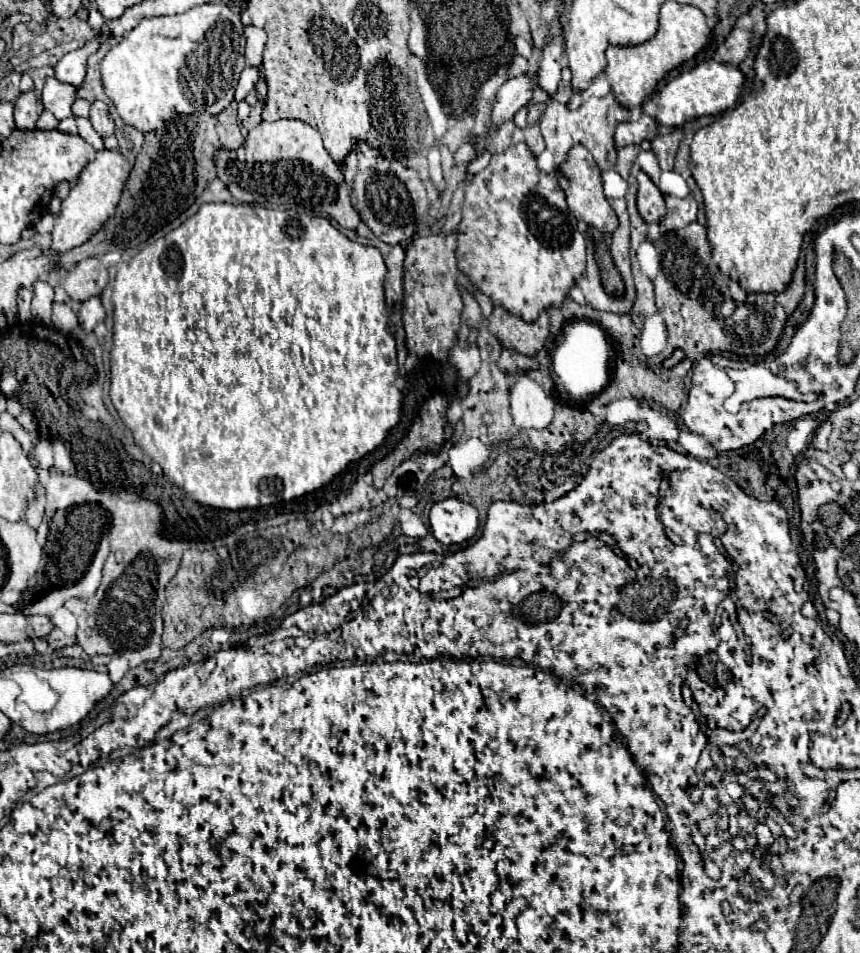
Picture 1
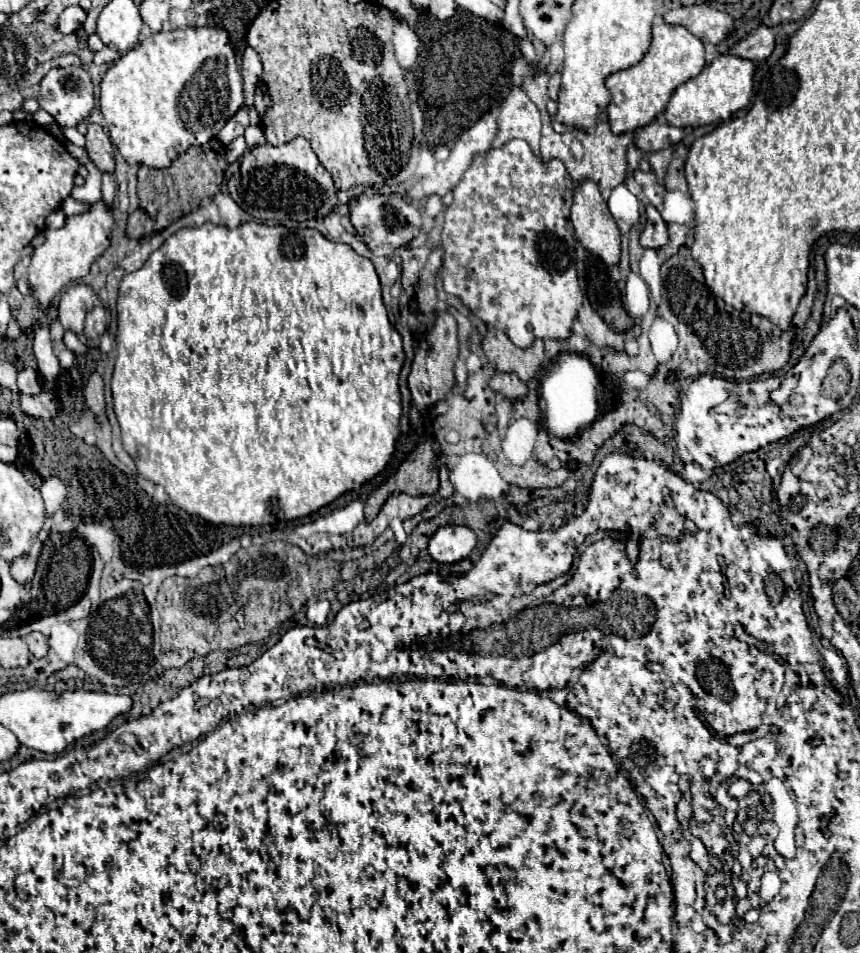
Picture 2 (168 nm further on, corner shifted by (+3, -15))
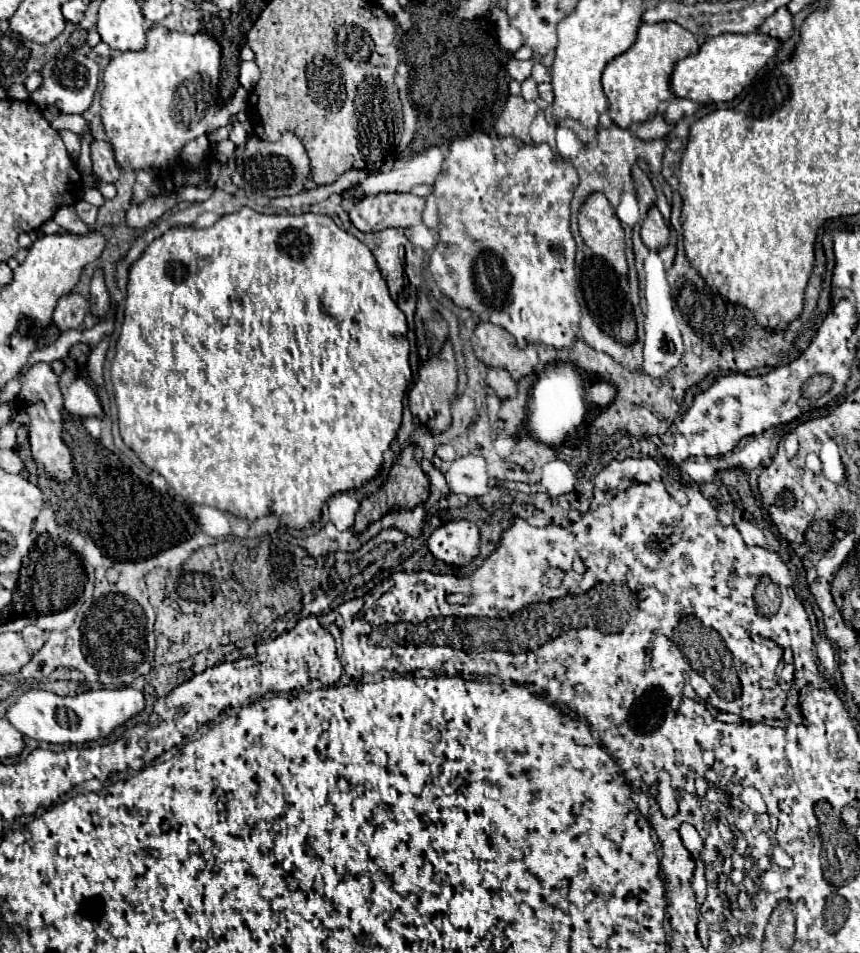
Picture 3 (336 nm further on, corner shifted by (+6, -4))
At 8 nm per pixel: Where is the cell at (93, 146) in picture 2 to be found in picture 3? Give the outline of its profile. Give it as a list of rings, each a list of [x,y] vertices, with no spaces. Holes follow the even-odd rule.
[[[93,141],[91,143],[91,159],[93,159],[93,171],[103,183],[115,183],[121,175],[121,169],[117,167],[117,161],[113,157],[113,149],[107,141]]]

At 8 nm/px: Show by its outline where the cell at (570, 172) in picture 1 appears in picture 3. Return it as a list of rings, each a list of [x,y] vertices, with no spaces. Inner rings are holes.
[[[593,193],[581,207],[579,233],[595,255],[603,257],[619,275],[627,277],[623,227],[615,207],[603,193]]]

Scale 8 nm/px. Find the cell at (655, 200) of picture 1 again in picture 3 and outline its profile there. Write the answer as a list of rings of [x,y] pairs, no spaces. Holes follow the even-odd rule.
[[[653,207],[649,211],[649,215],[645,217],[643,227],[641,227],[641,239],[647,245],[647,249],[651,249],[651,251],[659,251],[659,249],[667,247],[667,243],[669,243],[669,227],[665,225],[665,221],[663,221],[657,207]]]

